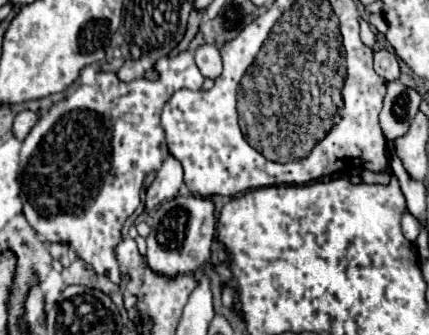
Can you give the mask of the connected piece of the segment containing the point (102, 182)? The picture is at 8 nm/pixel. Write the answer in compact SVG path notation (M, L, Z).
M189 49L175 57L163 57L157 61L155 71L159 75L157 81L143 77L131 83L119 81L115 73L97 73L95 85L79 85L71 97L55 103L29 131L21 149L19 179L23 215L31 227L43 241L69 243L79 259L89 263L99 275L105 273L113 283L119 283L121 277L115 257L115 247L123 241L121 227L141 203L141 187L147 173L159 171L165 157L169 157L159 119L161 109L175 91L183 87L201 89L205 79L193 61L193 51Z

